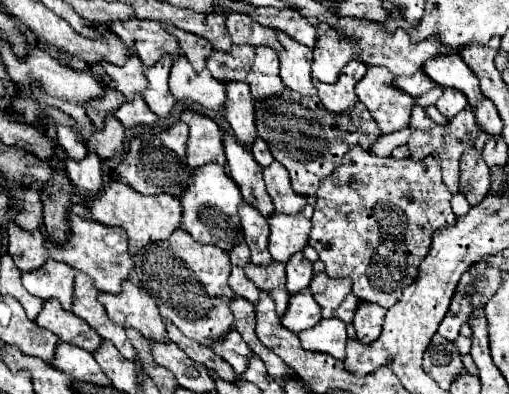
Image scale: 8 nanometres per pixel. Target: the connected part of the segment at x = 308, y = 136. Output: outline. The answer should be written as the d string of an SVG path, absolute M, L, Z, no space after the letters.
M286 88L286 92L274 100L266 100L266 104L254 104L260 138L268 142L274 158L290 172L294 192L304 196L318 192L320 182L340 166L344 154L350 148L360 146L370 152L372 144L382 134L378 132L370 112L366 112L360 102L354 106L352 114L332 116L322 108L318 96L298 96Z

